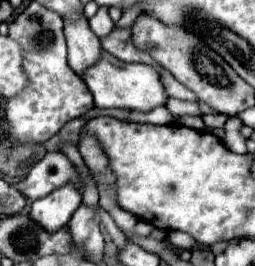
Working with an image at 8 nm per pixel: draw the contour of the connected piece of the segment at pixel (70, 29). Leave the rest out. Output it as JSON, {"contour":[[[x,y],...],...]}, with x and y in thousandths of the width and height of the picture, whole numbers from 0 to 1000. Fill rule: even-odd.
{"contour":[[[333,64],[294,79],[255,79],[255,132],[263,132],[263,177],[271,177],[271,252],[310,289],[325,289],[325,267],[373,244],[404,207],[396,154],[349,109],[349,86]]]}

